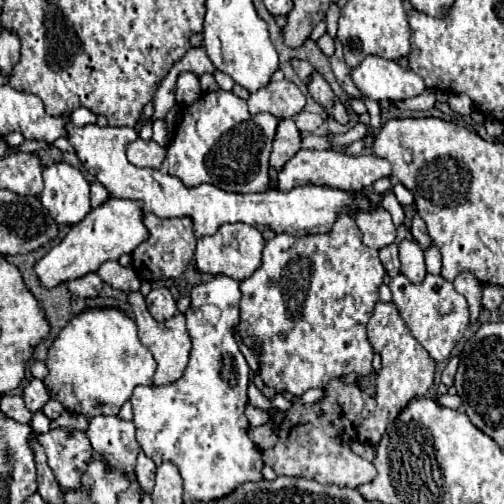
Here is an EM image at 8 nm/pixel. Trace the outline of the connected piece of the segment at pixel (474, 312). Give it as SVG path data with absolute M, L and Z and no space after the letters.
M462 272L456 276L454 280L454 288L468 300L468 306L470 306L470 320L476 322L478 314L480 314L480 292L482 292L482 284L470 274L470 272Z

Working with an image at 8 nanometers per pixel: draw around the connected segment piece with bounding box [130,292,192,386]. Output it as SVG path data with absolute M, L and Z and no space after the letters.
M140 292L130 294L130 304L132 304L132 310L134 310L134 320L136 320L136 326L138 326L140 342L152 352L152 356L158 364L156 374L154 374L154 384L156 386L166 386L166 384L176 382L184 374L184 368L188 364L188 354L190 354L190 348L192 348L190 346L190 336L188 336L188 330L186 330L184 314L178 312L166 322L156 322L150 316L150 312L146 310L146 302L144 302Z

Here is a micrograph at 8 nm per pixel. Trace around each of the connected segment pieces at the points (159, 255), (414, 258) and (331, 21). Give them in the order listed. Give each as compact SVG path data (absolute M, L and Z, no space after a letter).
M144 214L142 220L144 220L144 226L148 228L148 238L132 252L134 272L146 282L178 278L190 264L190 260L194 256L194 248L196 248L196 240L194 240L192 228L190 228L190 218L162 220L154 214Z
M410 240L400 242L398 248L400 248L400 262L402 262L400 272L408 280L412 280L414 284L420 284L420 280L424 280L424 276L426 276L426 264L424 264L422 248Z
M334 2L334 4L330 4L330 8L326 12L326 22L328 22L328 34L334 38L336 44L338 44L338 38L336 38L336 22L338 22L338 18L340 18L340 8Z

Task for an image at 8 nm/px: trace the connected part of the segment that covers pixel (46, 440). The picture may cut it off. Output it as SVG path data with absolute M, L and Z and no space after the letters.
M56 428L48 434L40 434L38 442L46 448L48 466L52 468L54 478L62 486L62 490L78 488L80 476L86 470L92 454L90 442L84 432L74 432L72 436L68 436L64 430Z

